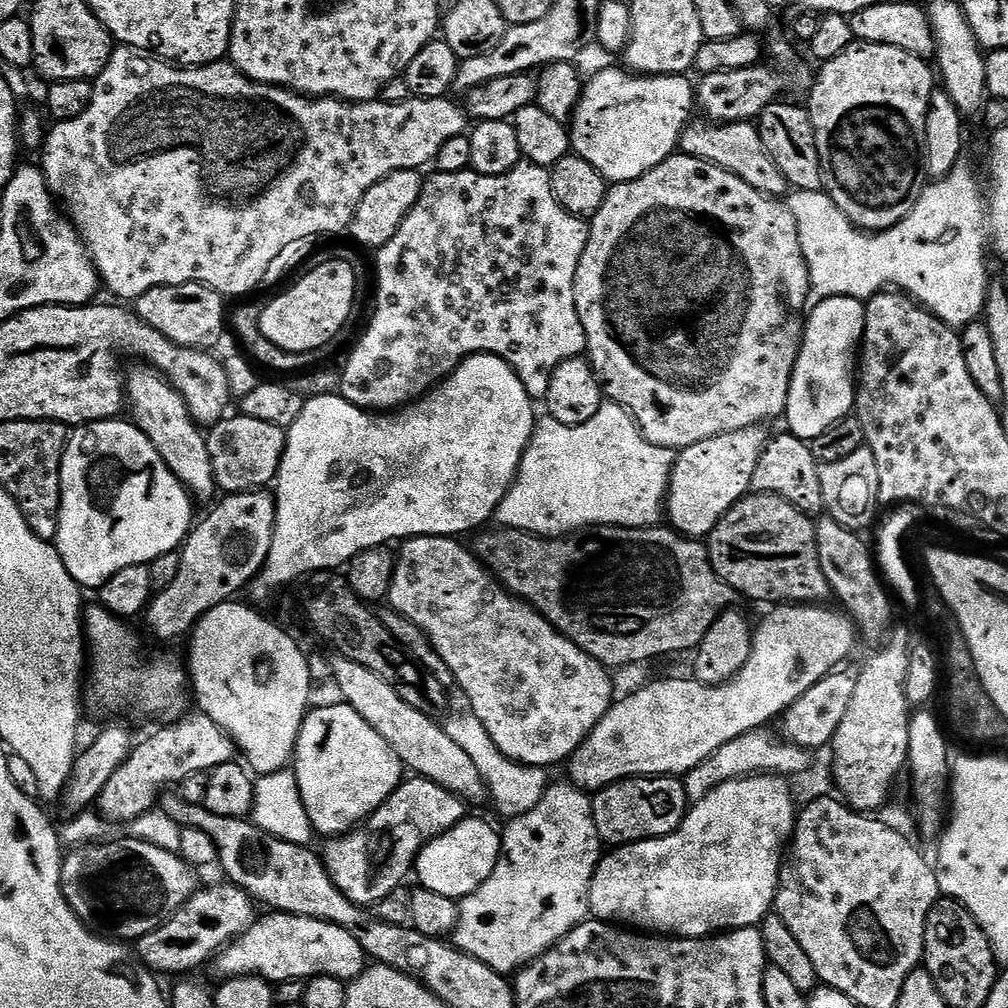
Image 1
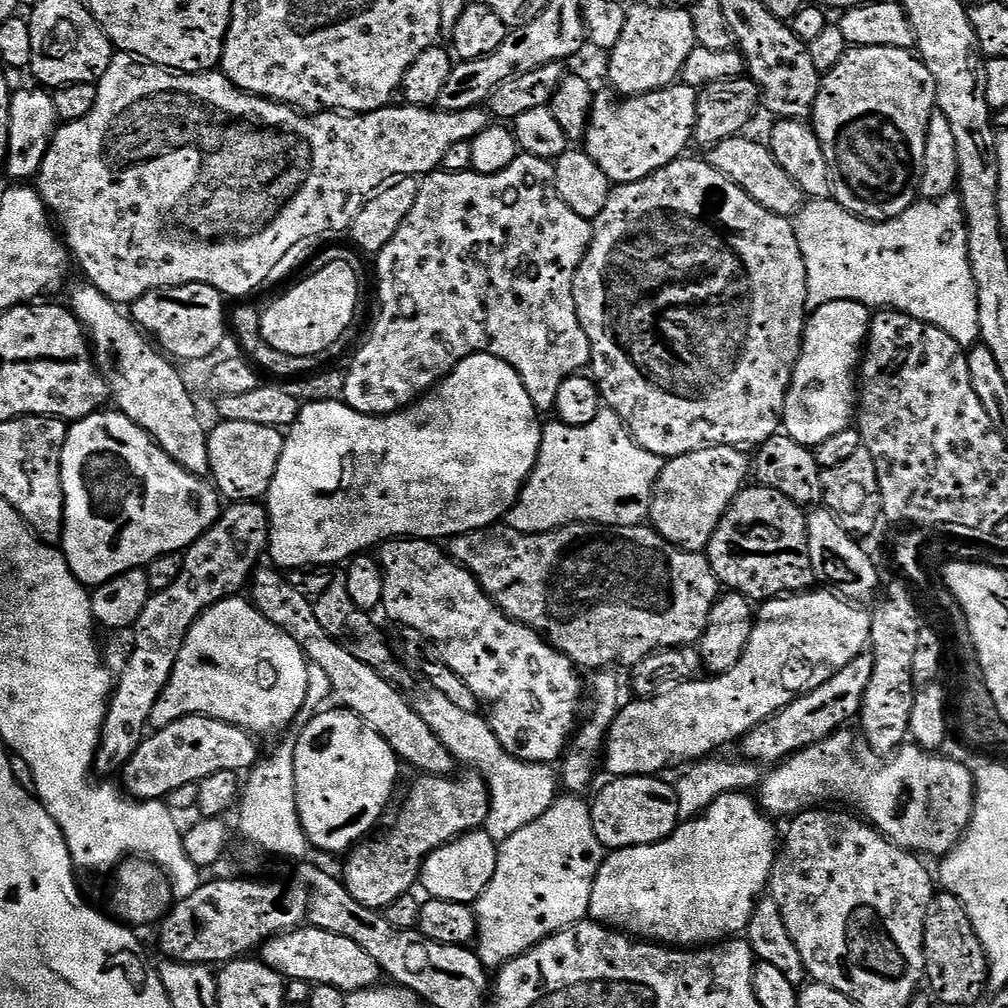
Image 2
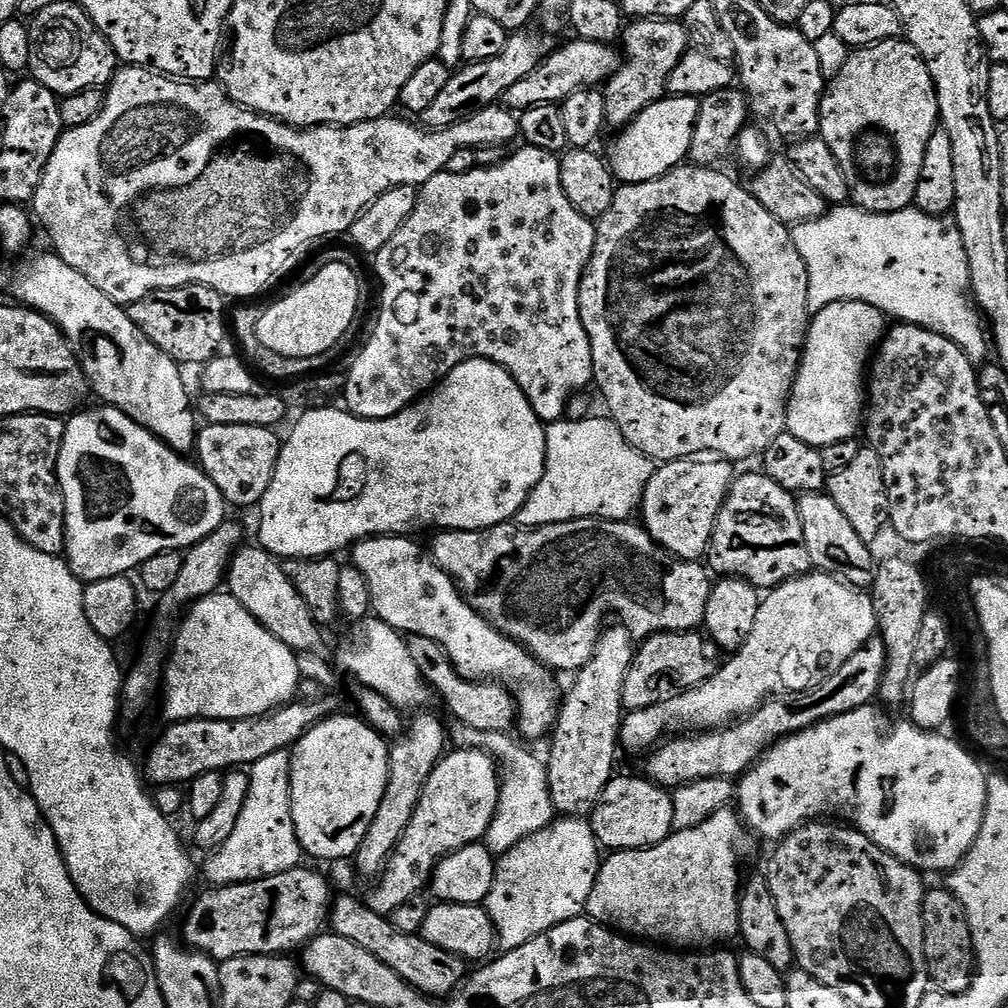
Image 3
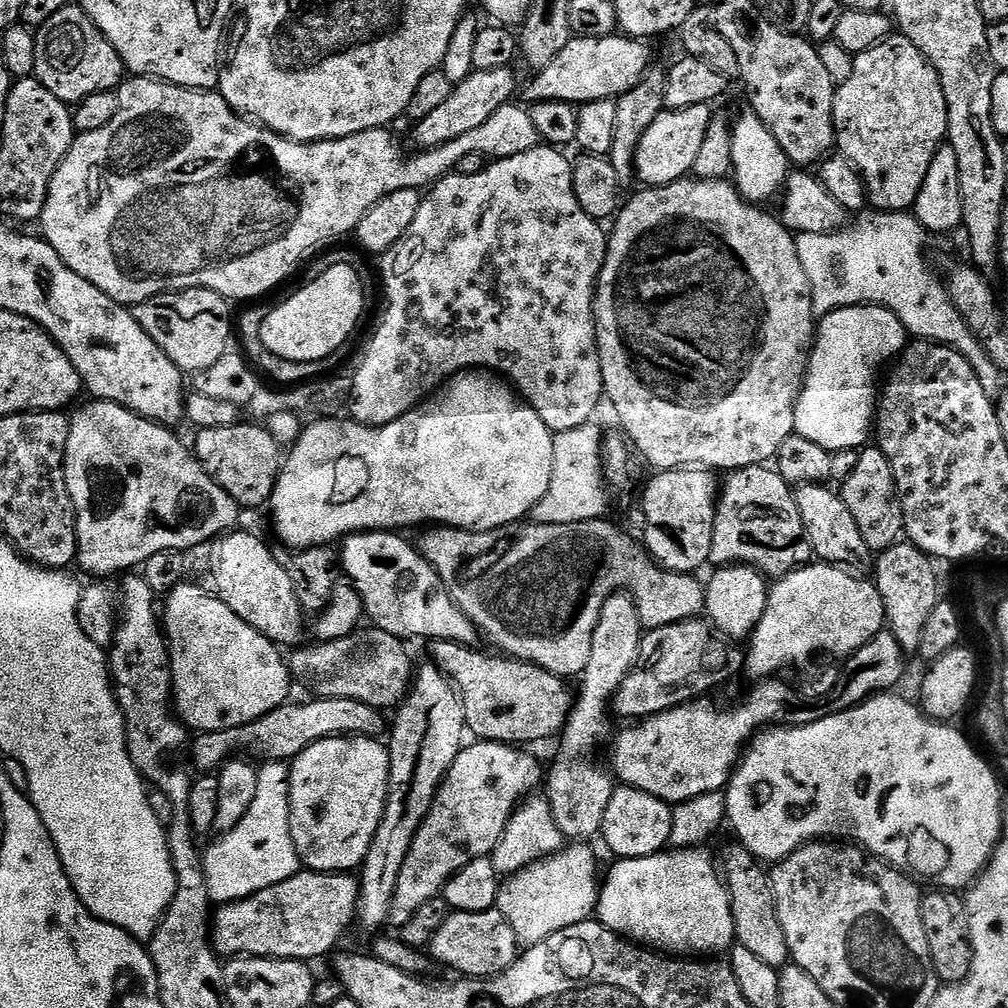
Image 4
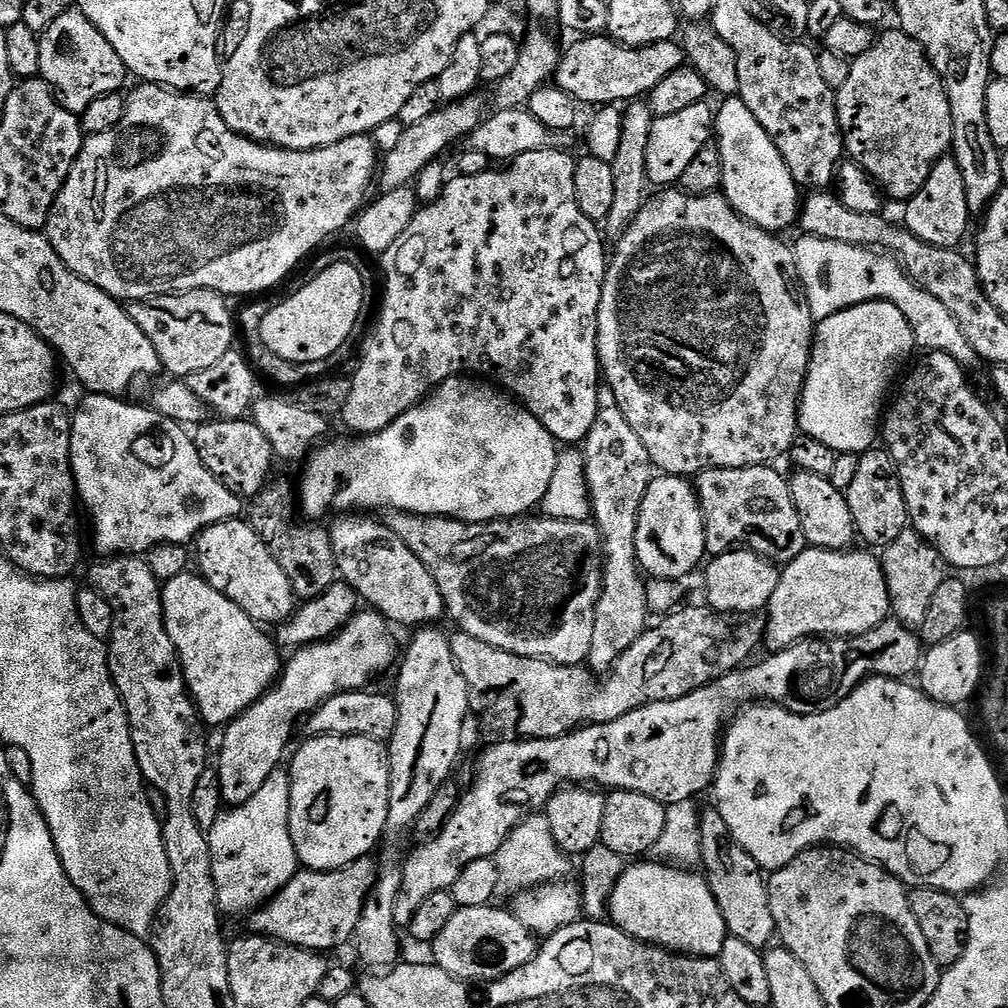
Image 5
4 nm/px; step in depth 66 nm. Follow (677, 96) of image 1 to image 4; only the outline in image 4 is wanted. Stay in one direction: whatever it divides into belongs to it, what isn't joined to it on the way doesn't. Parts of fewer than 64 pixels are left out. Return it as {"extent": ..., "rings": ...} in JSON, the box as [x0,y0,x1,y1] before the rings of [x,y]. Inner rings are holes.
{"extent":[635,104,713,188],"rings":[[[707,104],[660,112],[646,134],[642,134],[642,142],[638,142],[635,179],[641,180],[641,185],[654,188],[685,179],[698,158],[698,149],[702,146],[702,138],[706,136],[706,126],[712,115],[713,109]]]}

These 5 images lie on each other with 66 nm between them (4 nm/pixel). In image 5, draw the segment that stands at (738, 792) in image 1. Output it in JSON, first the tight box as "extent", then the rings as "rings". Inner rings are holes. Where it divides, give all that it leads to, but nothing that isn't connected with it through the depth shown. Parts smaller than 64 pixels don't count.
{"extent":[610,862,729,957],"rings":[[[644,862],[629,863],[622,875],[617,878],[610,903],[611,923],[621,928],[627,936],[632,936],[643,944],[654,944],[658,948],[666,948],[669,952],[681,956],[719,957],[722,946],[729,938],[728,927],[703,875],[686,868],[673,867],[668,863],[640,863]]]}

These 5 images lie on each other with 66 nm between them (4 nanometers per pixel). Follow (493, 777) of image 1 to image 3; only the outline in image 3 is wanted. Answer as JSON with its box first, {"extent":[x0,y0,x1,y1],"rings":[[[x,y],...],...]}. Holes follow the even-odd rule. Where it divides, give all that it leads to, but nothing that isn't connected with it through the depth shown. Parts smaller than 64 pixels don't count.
{"extent":[336,614,557,858],"rings":[[[375,614],[355,621],[352,628],[352,637],[341,646],[336,660],[357,680],[355,683],[382,694],[395,708],[427,709],[424,707],[427,706],[428,699],[433,699],[434,693],[410,655],[405,633],[394,630],[394,626],[382,622]],[[460,726],[456,728],[456,744],[462,748],[477,748],[490,754],[498,761],[500,770],[500,801],[494,814],[494,822],[490,822],[490,830],[484,835],[483,844],[499,858],[505,856],[518,842],[530,838],[530,834],[538,834],[547,824],[552,823],[557,815],[554,802],[550,798],[550,782],[548,781],[548,765],[540,760],[519,739],[511,740],[508,732],[483,732],[474,728]]]}

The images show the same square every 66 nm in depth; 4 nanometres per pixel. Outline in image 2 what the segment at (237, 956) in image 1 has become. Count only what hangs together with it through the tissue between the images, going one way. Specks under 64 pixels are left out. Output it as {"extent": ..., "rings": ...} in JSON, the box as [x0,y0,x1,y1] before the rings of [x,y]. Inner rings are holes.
{"extent":[258,926,382,994],"rings":[[[301,926],[266,941],[259,949],[258,956],[289,981],[305,980],[308,986],[329,984],[346,994],[377,987],[382,980],[378,962],[374,962],[374,958],[370,958],[370,954],[366,954],[358,942],[350,942],[350,938],[342,938],[342,934],[330,934],[330,930],[311,926]]]}

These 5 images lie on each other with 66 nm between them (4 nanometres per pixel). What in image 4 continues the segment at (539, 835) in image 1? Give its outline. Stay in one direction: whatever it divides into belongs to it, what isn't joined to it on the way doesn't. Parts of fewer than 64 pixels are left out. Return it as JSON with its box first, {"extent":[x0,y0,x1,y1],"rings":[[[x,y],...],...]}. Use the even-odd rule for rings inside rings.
{"extent":[498,842,598,946],"rings":[[[588,842],[569,843],[560,851],[511,873],[501,883],[498,910],[514,930],[521,945],[531,946],[542,942],[550,934],[566,926],[574,926],[595,913],[598,876],[596,880],[596,856],[592,853],[592,846]]]}

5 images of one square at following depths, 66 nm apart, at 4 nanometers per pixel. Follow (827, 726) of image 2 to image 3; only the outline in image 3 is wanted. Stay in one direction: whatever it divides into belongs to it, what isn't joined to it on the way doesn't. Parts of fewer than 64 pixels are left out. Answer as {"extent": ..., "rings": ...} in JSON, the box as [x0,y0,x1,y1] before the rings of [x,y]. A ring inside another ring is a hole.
{"extent":[647,640,888,790],"rings":[[[868,640],[862,650],[842,666],[842,670],[833,672],[823,684],[810,692],[793,695],[792,704],[787,704],[784,698],[770,698],[757,712],[729,724],[727,728],[665,739],[647,753],[647,779],[661,788],[675,790],[700,779],[739,778],[753,768],[768,749],[788,736],[804,732],[838,714],[869,707],[879,697],[887,668],[888,655],[883,640]]]}

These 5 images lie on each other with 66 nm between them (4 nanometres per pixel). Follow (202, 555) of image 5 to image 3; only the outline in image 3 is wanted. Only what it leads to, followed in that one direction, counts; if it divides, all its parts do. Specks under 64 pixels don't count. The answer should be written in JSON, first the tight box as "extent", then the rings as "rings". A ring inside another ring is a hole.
{"extent":[226,546,321,654],"rings":[[[259,546],[248,547],[241,547],[236,557],[232,560],[232,565],[228,567],[228,575],[226,577],[227,591],[262,627],[270,630],[270,634],[274,634],[274,638],[278,638],[283,644],[290,646],[293,652],[297,654],[301,652],[316,652],[320,644],[321,625],[316,623],[310,606],[306,606],[306,602],[302,598],[302,594],[298,594],[294,582],[290,582],[290,578],[286,578],[283,563],[277,557],[270,555],[264,548]]]}

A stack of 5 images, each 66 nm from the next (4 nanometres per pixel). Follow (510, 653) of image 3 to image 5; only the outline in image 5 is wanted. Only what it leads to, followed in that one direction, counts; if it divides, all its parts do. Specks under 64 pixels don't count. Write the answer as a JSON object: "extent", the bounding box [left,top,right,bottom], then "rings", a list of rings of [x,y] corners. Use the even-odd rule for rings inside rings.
{"extent":[331,514,444,626],"rings":[[[344,514],[339,517],[336,525],[331,525],[332,545],[334,546],[334,558],[339,575],[346,581],[352,589],[360,596],[361,601],[369,609],[375,610],[384,617],[385,620],[396,624],[412,624],[411,626],[432,626],[436,620],[444,620],[444,599],[426,566],[422,566],[420,559],[415,556],[394,534],[388,529],[387,523],[376,520],[359,520],[359,515]]]}

